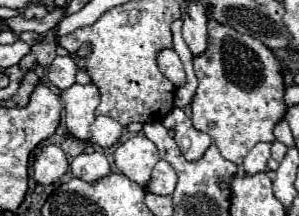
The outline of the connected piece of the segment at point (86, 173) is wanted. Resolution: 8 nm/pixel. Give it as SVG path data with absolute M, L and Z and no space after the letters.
M80 153L70 163L70 171L74 177L80 177L84 181L96 181L110 173L110 163L104 153Z

